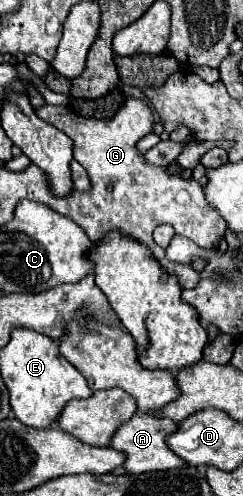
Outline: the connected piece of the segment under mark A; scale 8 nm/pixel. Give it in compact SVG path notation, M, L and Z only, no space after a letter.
M136 413L128 423L120 425L116 429L108 447L124 453L126 461L124 461L122 467L124 467L126 473L148 473L148 471L176 469L176 467L182 467L184 461L178 459L178 455L174 455L166 445L166 435L176 431L176 427L178 425L174 421L156 419L152 413Z

